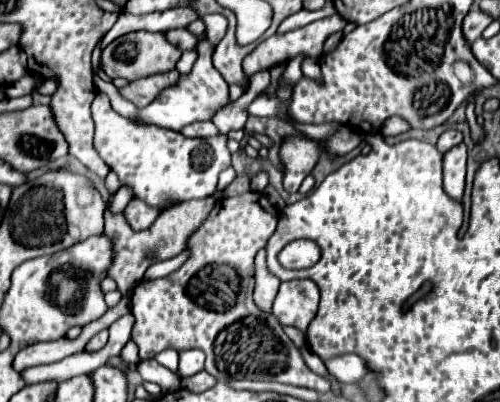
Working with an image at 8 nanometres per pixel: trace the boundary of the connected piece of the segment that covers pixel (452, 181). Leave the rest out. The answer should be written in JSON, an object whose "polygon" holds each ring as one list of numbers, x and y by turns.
{"polygon":[[459,144,451,148,443,156,443,190,449,198,455,202,463,200,463,188,465,188,465,160,467,150,465,144]]}

